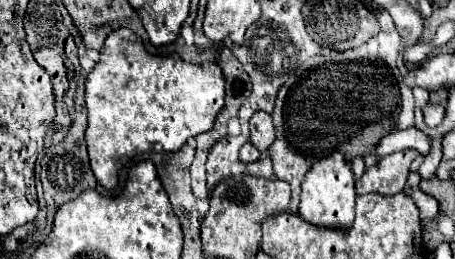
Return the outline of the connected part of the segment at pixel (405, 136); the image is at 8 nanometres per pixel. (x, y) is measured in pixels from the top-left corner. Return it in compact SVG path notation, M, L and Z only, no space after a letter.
M410 127L406 131L394 131L390 135L386 135L378 147L376 147L376 155L384 157L388 153L394 151L402 151L402 149L416 149L418 153L426 155L430 149L430 137L426 137L422 131L418 131L416 127Z

